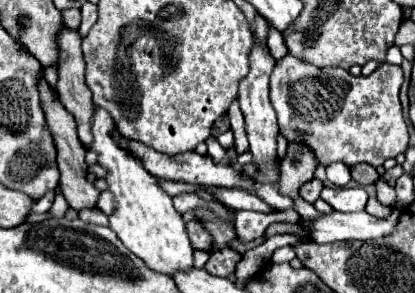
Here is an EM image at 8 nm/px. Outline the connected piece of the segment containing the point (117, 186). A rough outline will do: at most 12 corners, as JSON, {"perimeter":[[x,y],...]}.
{"perimeter":[[94,106],[110,228],[152,270],[192,268],[182,214]]}

